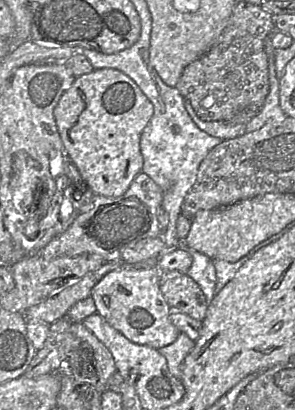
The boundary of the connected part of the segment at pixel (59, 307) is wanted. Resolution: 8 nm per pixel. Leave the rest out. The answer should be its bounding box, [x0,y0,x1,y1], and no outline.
[23,257,158,324]

